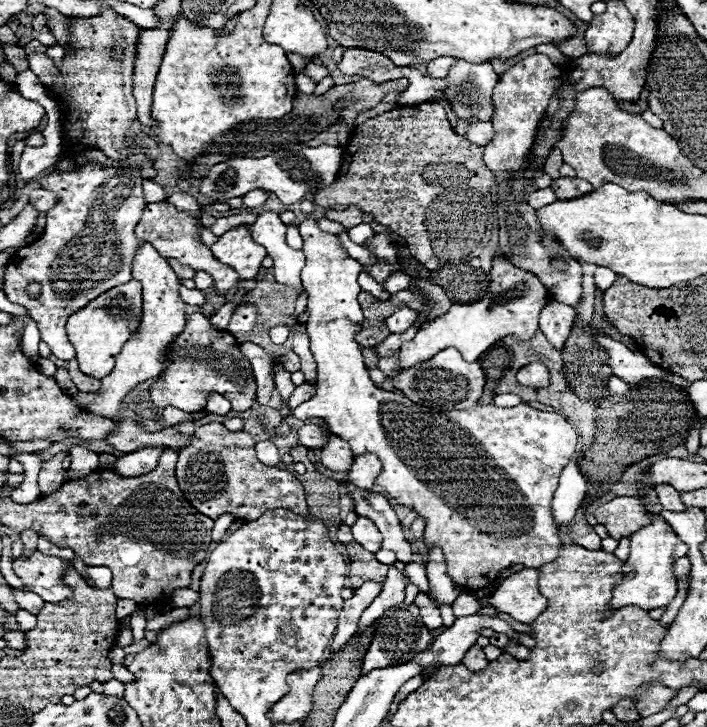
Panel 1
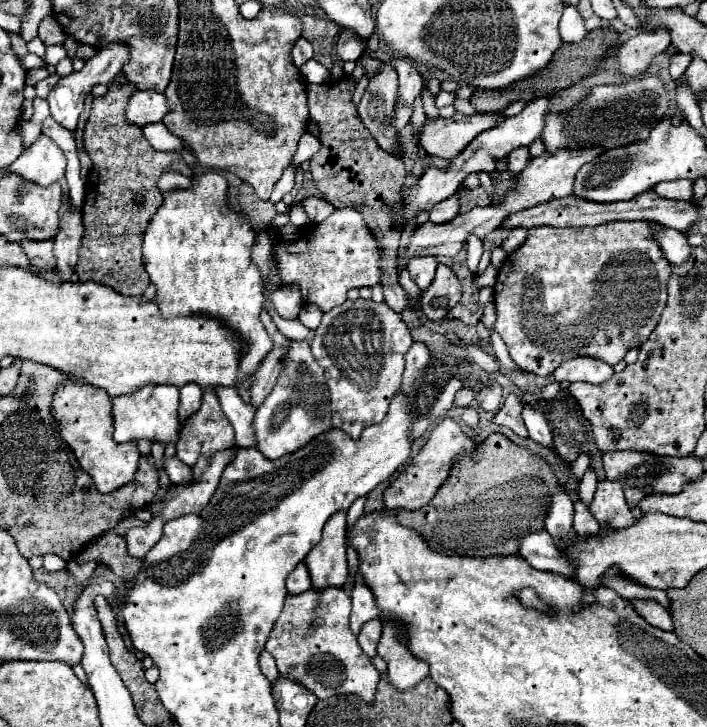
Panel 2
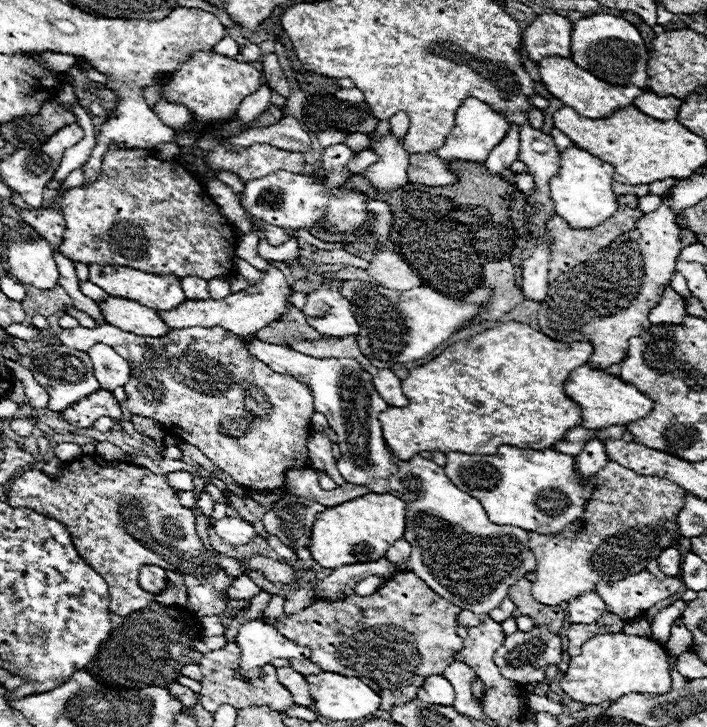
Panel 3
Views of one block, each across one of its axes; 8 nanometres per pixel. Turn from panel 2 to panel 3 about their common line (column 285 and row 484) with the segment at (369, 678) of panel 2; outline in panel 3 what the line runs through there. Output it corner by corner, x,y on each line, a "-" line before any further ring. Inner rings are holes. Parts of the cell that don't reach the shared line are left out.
612,460
596,476
602,486
594,490
580,520
560,536
530,532
530,548
538,560
532,596
540,604
560,606
584,592
594,592
598,582
616,582
642,572
652,558
672,546
676,512
684,506
684,488
658,476
640,476

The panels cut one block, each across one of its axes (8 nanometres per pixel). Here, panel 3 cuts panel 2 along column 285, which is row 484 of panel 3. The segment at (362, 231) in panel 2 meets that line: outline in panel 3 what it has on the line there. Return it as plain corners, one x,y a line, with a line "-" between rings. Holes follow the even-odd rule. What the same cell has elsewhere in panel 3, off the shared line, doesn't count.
16,324
12,326
12,336
26,342
54,338
60,344
76,348
80,352
88,352
98,342
112,346
130,364
130,380
124,386
128,398
126,408
132,414
158,420
162,426
166,426
168,432
172,432
172,436
184,438
184,442
200,448
220,470
230,474
240,486
246,486
250,490
274,490
284,484
286,470
308,466
306,440
310,432
310,416
314,414
312,392
294,376
278,374
270,370
264,362
256,360
244,348
236,334
220,326
184,328
172,330
160,338
144,338
110,324
100,328
78,326
74,330
60,330
58,334
50,334
34,326

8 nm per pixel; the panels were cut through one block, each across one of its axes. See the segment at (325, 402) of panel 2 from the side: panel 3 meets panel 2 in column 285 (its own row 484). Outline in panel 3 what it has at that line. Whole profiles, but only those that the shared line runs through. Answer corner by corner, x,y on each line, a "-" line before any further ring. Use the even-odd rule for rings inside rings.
240,338
240,340
244,340
244,346
252,352
252,356
256,356
258,360
264,360
264,364
268,364
272,370
276,370
280,374
296,376
296,380
300,380
302,384
306,384
312,390
316,412
322,412
328,418
328,424
332,426
332,430
338,436
338,446
342,448
342,456
338,460
338,470
348,482
358,484
358,486
368,486
376,494
384,494
384,492
394,494
406,502
404,538
412,546
410,566
412,566
412,572
416,576
420,576
436,594
444,596
448,602
456,604
462,610
472,610
476,614
488,614
508,596
508,588
512,584
516,584
516,580
522,580
528,572
534,572
536,556
530,548
526,530
516,528
516,526
492,524
488,520
484,506
476,498
458,490
456,484
452,484
452,480
446,476
444,468
434,464
432,460
414,456
412,460
402,462
388,452
384,438
382,438
382,428
378,422
380,412
386,410
388,404
378,396
370,374
364,372
356,360
352,360
352,358
312,358
302,352
290,350
288,346
260,342
256,338
254,340

